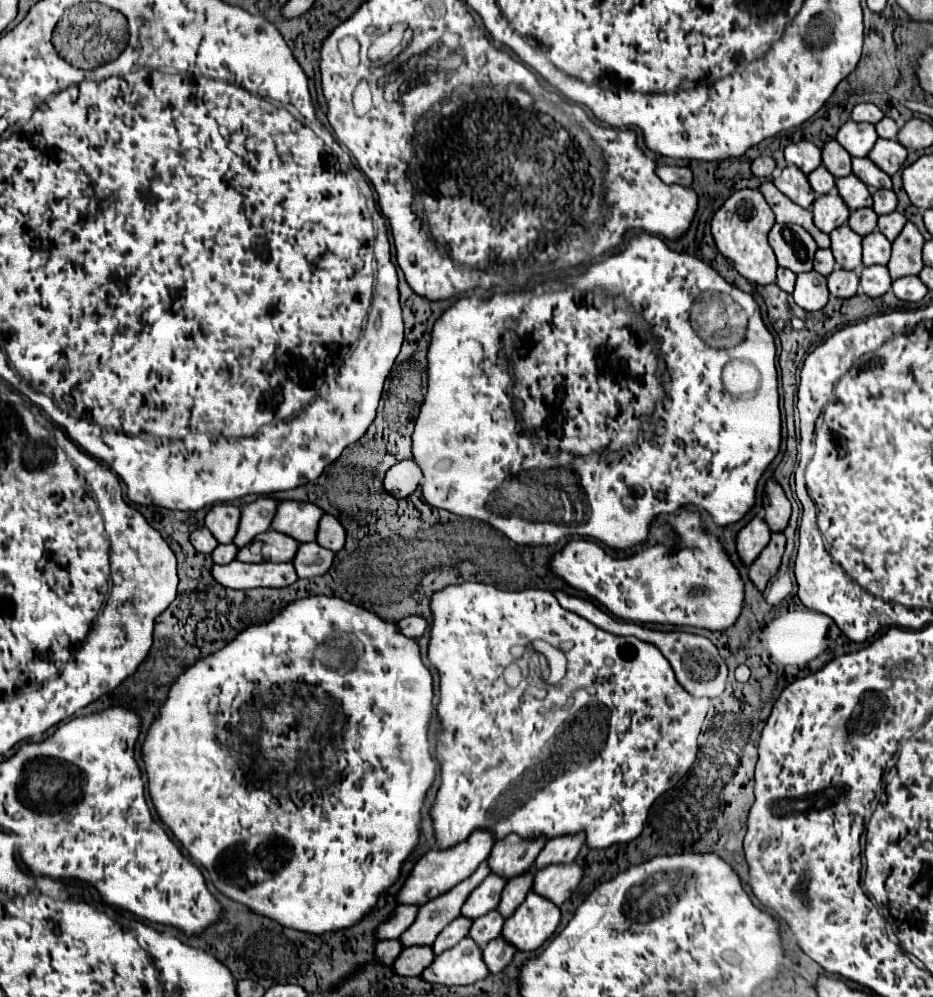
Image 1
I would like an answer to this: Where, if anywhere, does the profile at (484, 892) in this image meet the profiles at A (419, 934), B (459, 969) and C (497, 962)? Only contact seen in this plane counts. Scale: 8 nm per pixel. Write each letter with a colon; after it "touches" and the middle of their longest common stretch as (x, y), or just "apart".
A: touches (471, 893)
B: apart
C: apart

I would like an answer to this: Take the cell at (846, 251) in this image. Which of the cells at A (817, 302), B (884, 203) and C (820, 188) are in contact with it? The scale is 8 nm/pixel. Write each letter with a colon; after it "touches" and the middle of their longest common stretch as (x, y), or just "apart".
A: apart
B: apart
C: apart

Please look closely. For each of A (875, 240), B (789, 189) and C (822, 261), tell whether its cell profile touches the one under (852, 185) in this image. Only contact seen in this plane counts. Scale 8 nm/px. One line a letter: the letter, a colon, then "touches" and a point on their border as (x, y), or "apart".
A: apart
B: apart
C: apart

